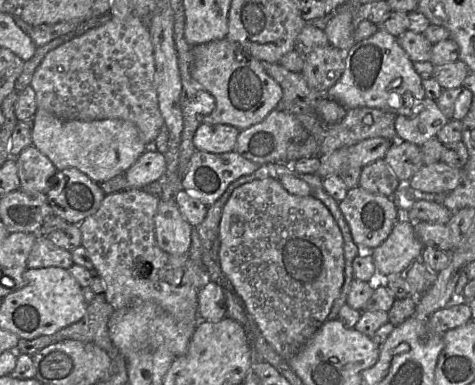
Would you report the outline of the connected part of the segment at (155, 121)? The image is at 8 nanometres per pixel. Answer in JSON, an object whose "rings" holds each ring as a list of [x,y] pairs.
{"rings":[[[138,17],[111,18],[100,27],[50,51],[35,72],[30,86],[36,93],[37,107],[63,120],[123,119],[133,122],[145,144],[154,142],[164,119],[155,87],[155,59],[148,23]]]}

